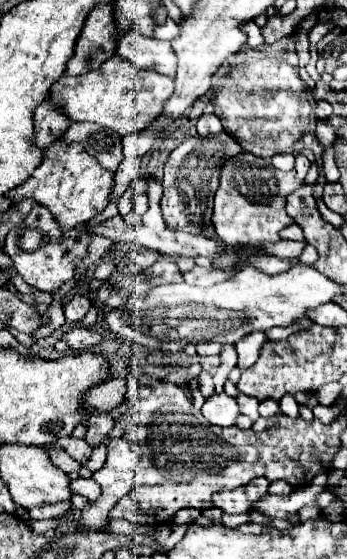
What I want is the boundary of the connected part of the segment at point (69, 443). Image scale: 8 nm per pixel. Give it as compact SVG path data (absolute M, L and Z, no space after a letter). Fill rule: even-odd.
M64 436L64 438L56 438L54 446L64 448L74 460L78 460L80 464L86 464L92 456L92 446L88 446L88 442L84 438L74 438L74 436Z

